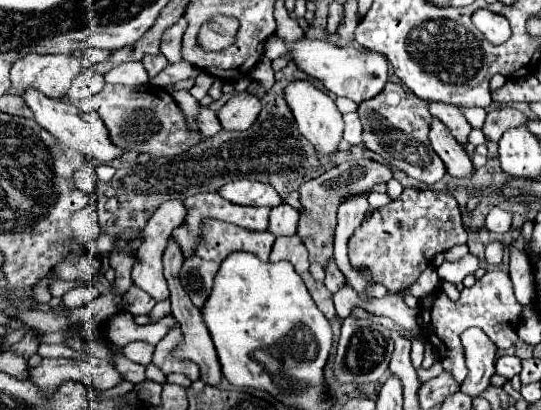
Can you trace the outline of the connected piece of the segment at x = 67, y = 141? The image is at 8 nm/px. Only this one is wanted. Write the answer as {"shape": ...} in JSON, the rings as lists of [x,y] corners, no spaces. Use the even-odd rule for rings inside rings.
{"shape":[[[25,90],[23,94],[23,100],[27,102],[27,106],[33,110],[35,114],[35,120],[49,132],[53,134],[63,146],[69,146],[69,148],[75,148],[79,150],[87,160],[97,160],[101,164],[107,164],[119,156],[125,154],[123,148],[115,146],[111,140],[109,140],[109,134],[107,134],[107,128],[103,124],[103,120],[91,112],[83,112],[79,110],[77,106],[69,104],[69,102],[63,102],[63,100],[53,100],[45,94],[37,94],[37,90]]]}

